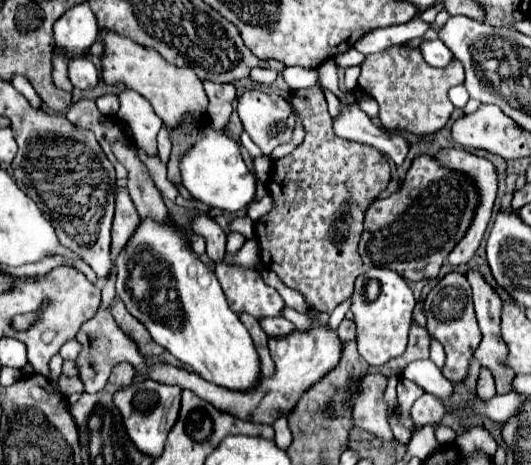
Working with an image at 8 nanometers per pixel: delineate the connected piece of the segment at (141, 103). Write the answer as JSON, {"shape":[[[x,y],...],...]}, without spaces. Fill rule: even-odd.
{"shape":[[[123,87],[117,93],[117,97],[119,97],[117,117],[121,119],[129,139],[133,139],[139,147],[143,147],[147,155],[155,155],[157,153],[157,133],[163,121],[157,117],[149,101],[137,91],[131,91],[131,87]]]}

